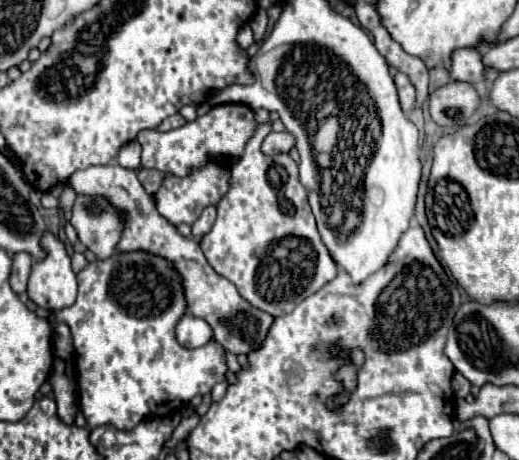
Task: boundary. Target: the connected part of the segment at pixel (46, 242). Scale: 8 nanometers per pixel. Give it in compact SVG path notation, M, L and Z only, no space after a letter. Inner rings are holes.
M45 232L43 238L41 238L41 246L45 250L45 258L39 260L39 262L33 262L31 274L29 274L27 294L37 306L57 312L57 310L71 306L75 302L75 298L77 298L77 278L75 278L75 272L71 270L71 258L65 250L65 244L57 236L53 236L51 232Z

